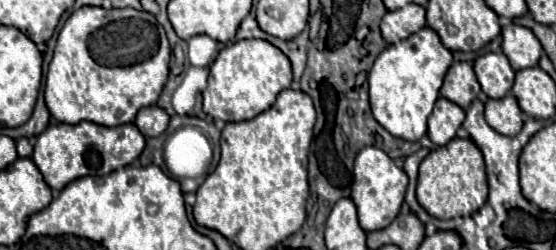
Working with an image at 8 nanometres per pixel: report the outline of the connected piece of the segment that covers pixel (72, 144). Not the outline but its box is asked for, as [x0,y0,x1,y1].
[32,122,146,190]

